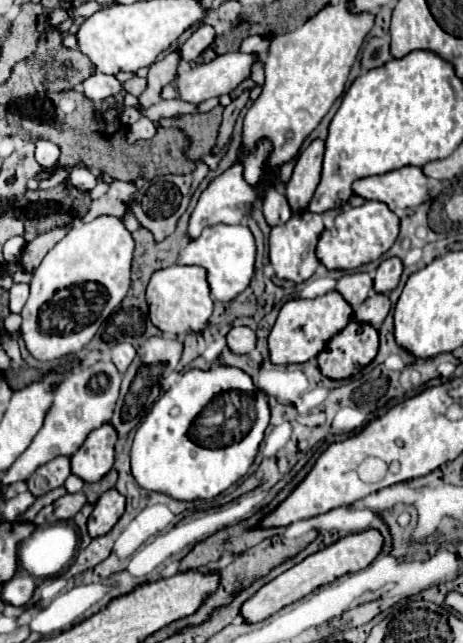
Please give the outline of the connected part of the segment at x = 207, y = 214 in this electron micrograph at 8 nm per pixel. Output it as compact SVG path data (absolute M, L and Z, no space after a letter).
M233 164L231 170L227 170L219 178L215 178L209 184L209 188L201 194L197 206L191 214L191 220L189 220L189 236L197 238L203 228L213 226L213 224L239 224L241 218L247 216L251 204L255 204L255 202L261 202L261 192L251 188L241 176L241 166Z

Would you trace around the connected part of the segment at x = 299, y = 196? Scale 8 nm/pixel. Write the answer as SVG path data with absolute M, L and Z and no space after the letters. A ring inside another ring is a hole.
M313 140L297 158L293 176L287 184L287 200L293 212L301 212L307 208L319 180L321 180L321 162L325 152L325 140Z

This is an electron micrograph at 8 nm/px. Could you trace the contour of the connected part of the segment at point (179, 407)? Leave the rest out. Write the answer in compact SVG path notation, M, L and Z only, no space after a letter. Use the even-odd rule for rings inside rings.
M219 364L211 370L193 368L185 372L151 408L145 422L139 426L133 446L131 446L131 472L139 486L155 492L163 492L177 500L209 500L217 494L225 492L239 478L247 474L251 468L259 444L263 440L263 432L269 426L269 404L267 396L255 388L251 376L239 368ZM215 398L229 398L229 416L219 416L209 408Z

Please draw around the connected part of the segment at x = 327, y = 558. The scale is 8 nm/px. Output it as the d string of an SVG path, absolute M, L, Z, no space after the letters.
M375 528L363 530L363 532L355 532L355 534L347 534L347 536L339 538L337 542L333 542L331 546L327 546L327 548L307 556L303 562L295 564L293 568L289 568L287 572L283 572L281 576L277 576L269 584L261 586L259 592L255 592L249 600L243 602L241 616L249 624L261 622L261 620L269 618L271 614L279 612L281 608L285 608L287 604L293 604L299 598L311 594L315 588L319 588L323 584L331 584L331 582L335 582L337 578L341 578L341 576L345 576L349 572L359 572L359 570L367 568L379 556L381 550L383 550L383 536Z

